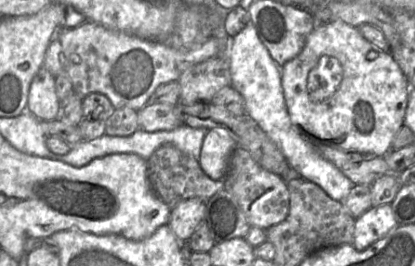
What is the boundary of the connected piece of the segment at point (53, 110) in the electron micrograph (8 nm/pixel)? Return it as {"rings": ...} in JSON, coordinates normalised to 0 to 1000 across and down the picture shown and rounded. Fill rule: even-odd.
{"rings":[[[101,248],[72,316],[63,417],[99,455],[125,455],[142,444],[147,410],[133,289]]]}

